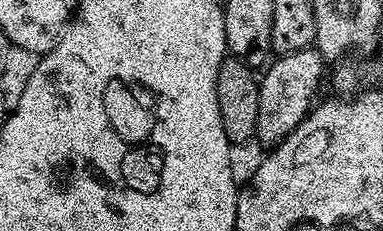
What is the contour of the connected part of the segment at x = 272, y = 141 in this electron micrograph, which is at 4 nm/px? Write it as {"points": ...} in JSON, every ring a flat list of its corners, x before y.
{"points":[[312,47,276,56,262,70,258,78,259,110,255,128,257,141,267,145,266,147,274,147,294,133,320,96,318,93,319,84,323,81,323,65,325,66,325,58,320,55,318,49]]}

